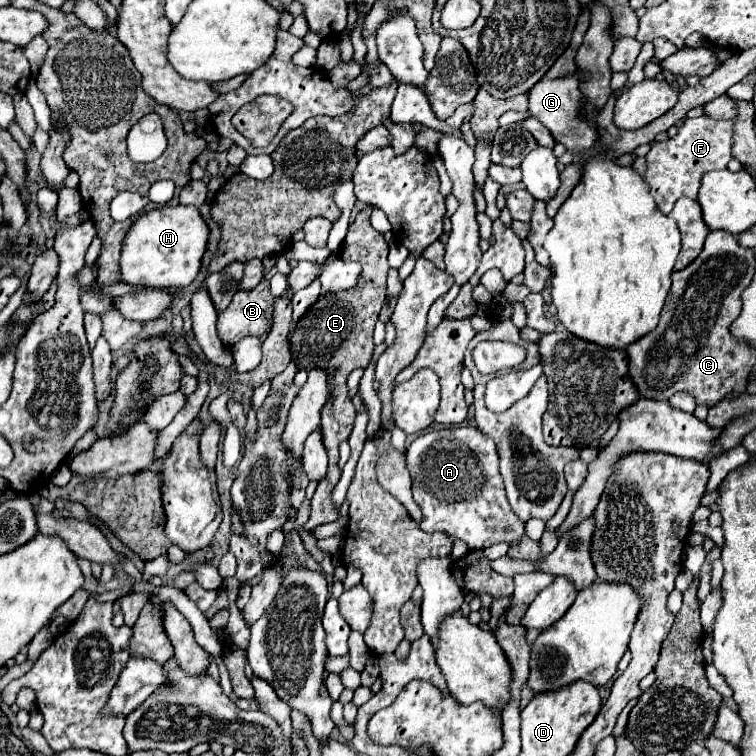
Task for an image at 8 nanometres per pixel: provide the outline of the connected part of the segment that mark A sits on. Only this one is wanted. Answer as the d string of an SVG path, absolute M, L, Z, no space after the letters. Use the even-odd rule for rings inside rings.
M453 426L421 434L407 448L407 470L413 478L413 498L421 506L423 520L421 530L425 532L449 532L461 538L469 548L487 548L497 542L507 542L517 546L525 534L525 524L513 514L503 488L503 478L499 472L499 456L495 442L473 426Z

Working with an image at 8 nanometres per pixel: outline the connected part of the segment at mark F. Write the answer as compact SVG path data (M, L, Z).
M705 114L699 118L685 118L675 138L653 142L649 154L645 156L647 172L643 178L649 182L657 208L663 214L669 214L679 198L687 196L695 200L701 176L711 170L725 170L733 158L731 148L733 148L733 120L715 120Z

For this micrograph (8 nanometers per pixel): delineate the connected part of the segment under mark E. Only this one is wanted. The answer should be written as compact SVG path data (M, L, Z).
M367 204L355 216L353 224L348 228L343 244L339 248L339 256L343 260L353 260L353 262L359 262L363 266L357 284L349 290L343 290L343 292L327 292L325 296L319 296L317 302L303 314L303 320L299 320L295 324L293 332L289 336L293 362L299 368L307 368L307 370L321 368L329 376L329 400L321 410L321 434L323 434L323 444L325 444L327 454L329 454L329 470L327 470L325 478L321 478L321 482L319 482L319 486L311 498L309 520L303 524L303 530L299 532L307 552L321 564L327 578L333 576L331 556L317 548L317 540L309 534L309 530L319 526L319 524L333 522L339 518L337 508L331 504L331 490L341 476L341 470L337 466L339 444L349 438L349 434L353 430L355 416L357 416L357 412L349 400L345 380L347 380L351 370L367 368L367 364L373 356L373 348L375 348L373 326L375 326L379 310L385 302L385 284L387 284L387 272L389 272L389 262L387 262L389 246L387 246L383 234L374 230L371 222L369 222L373 210L375 210L375 206Z

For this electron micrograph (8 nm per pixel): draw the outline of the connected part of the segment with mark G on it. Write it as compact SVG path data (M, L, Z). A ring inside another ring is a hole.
M573 76L543 78L529 92L529 112L531 112L531 116L535 116L551 132L555 142L561 142L569 152L579 152L583 148L591 148L595 138L597 138L595 128L579 118L579 100L581 100L579 80L573 78Z

